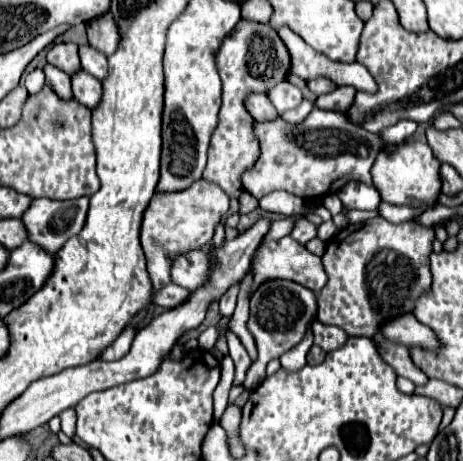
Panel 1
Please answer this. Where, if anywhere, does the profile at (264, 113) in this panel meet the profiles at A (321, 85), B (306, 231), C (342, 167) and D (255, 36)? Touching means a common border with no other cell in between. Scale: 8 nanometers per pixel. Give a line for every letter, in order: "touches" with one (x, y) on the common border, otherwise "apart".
A: apart
B: apart
C: touches (265, 121)
D: touches (244, 104)

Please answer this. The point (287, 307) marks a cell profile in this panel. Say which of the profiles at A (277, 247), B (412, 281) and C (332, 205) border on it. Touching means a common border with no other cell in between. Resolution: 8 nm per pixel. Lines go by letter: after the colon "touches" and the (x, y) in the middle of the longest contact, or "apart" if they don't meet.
A: touches (293, 281)
B: touches (317, 306)
C: apart

